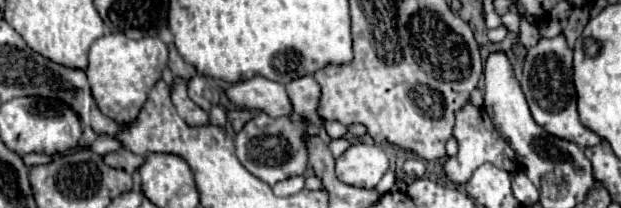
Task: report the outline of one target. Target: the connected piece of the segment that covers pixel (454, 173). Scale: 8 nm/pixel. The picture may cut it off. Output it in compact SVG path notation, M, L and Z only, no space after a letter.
M467 102L463 108L459 108L455 112L455 128L453 128L453 138L457 140L457 154L453 158L447 158L447 162L443 164L443 172L445 172L445 178L453 184L465 184L473 170L485 162L489 164L495 164L497 168L501 170L507 170L507 172L517 172L519 170L519 164L517 164L517 158L515 158L515 152L511 150L511 146L497 134L491 118L487 116L485 108L479 108L479 106L473 106L471 102Z

